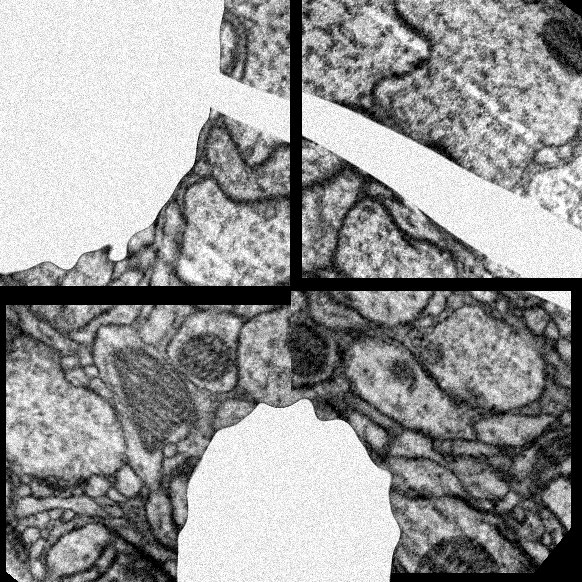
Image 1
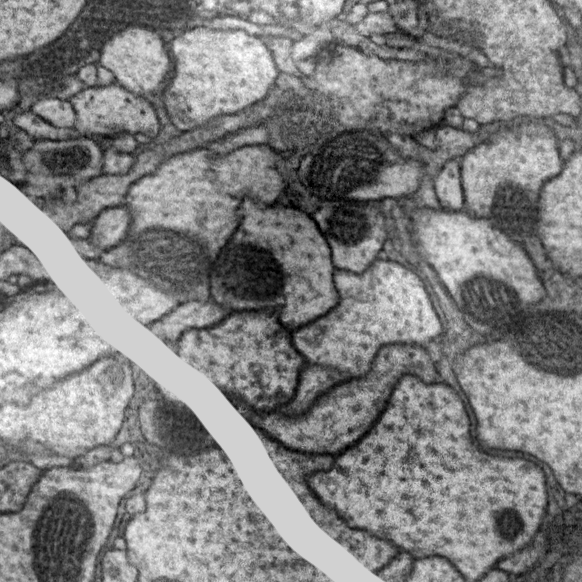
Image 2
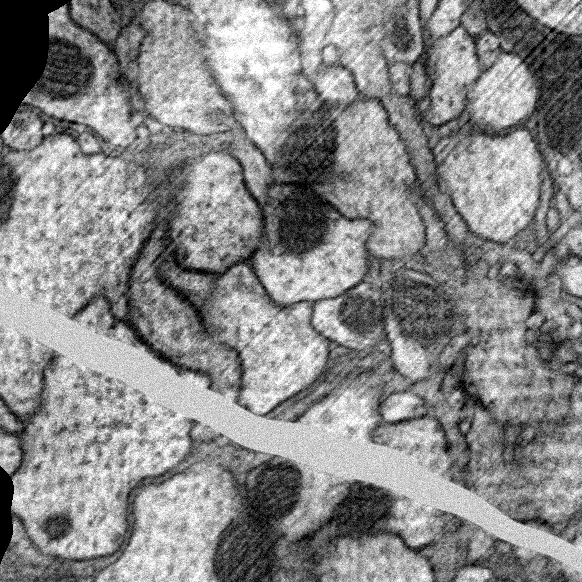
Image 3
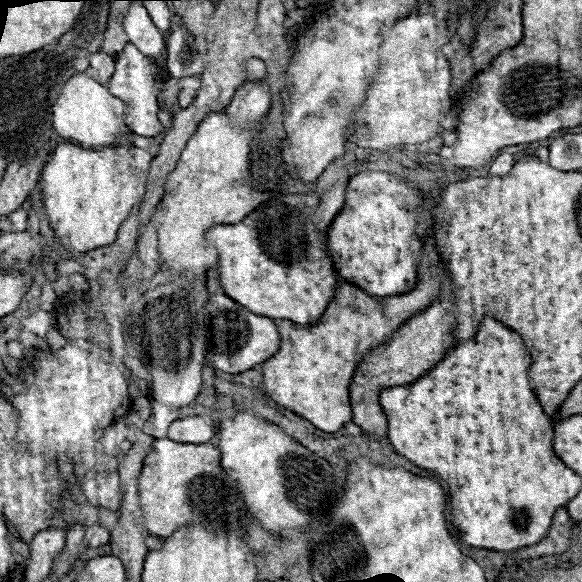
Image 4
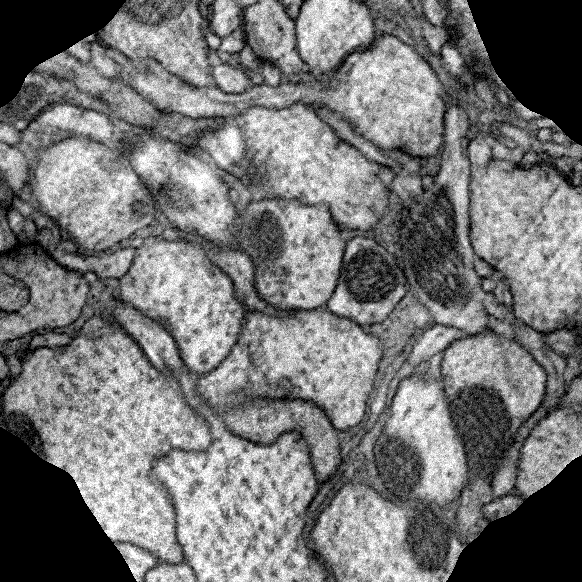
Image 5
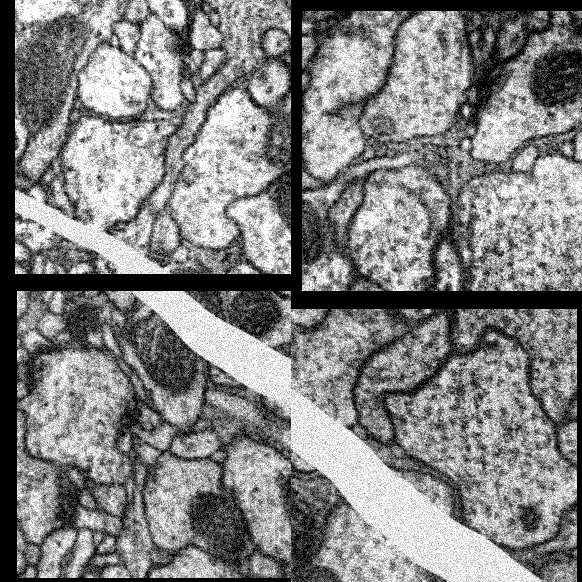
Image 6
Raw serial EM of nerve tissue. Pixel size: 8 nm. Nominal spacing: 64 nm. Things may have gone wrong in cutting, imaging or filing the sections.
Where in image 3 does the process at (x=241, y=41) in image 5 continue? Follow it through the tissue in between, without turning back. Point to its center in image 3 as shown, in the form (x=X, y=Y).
(x=403, y=36)

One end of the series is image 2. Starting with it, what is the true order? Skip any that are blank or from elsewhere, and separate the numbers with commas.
2, 3, 4, 6, 1, 5

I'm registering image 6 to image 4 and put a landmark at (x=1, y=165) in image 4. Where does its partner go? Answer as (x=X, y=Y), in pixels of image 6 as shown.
(x=25, y=136)

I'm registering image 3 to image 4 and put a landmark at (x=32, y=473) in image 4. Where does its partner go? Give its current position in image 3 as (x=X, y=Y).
(x=555, y=459)

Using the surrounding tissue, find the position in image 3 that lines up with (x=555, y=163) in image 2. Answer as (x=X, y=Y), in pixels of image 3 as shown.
(x=418, y=542)

